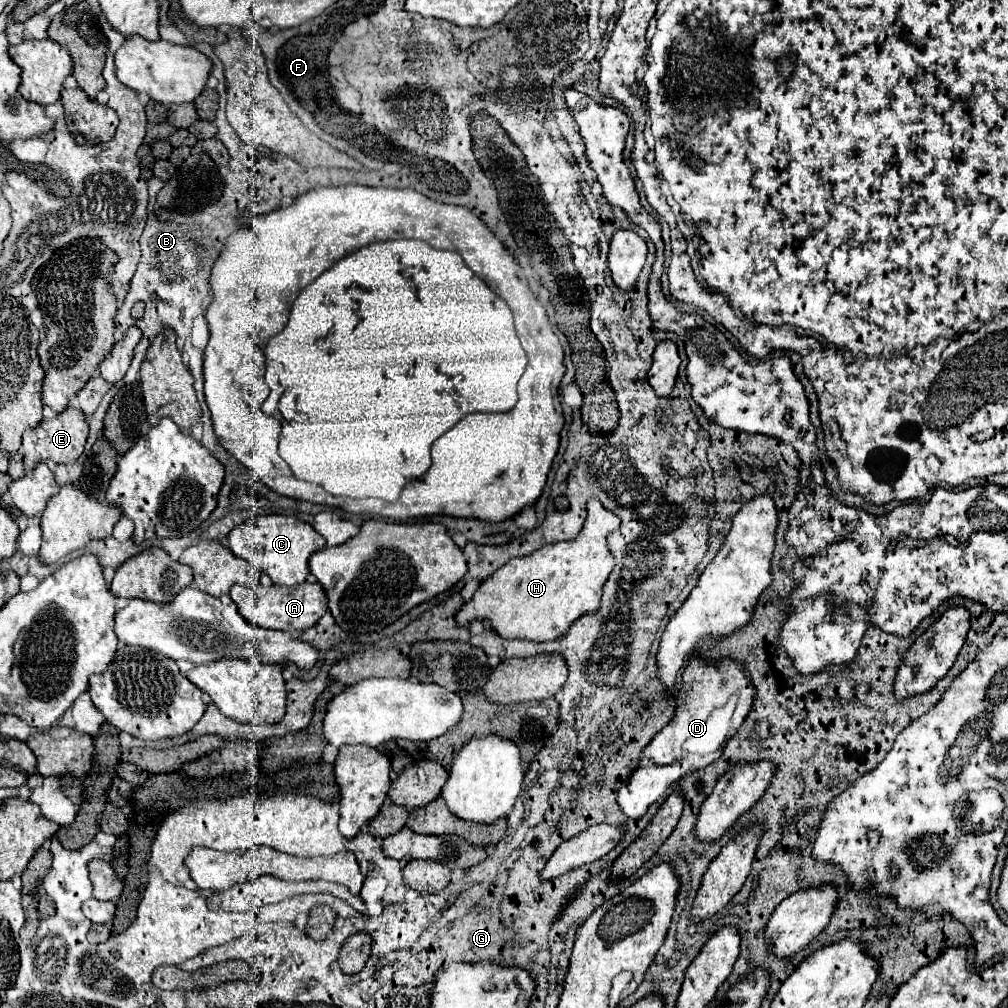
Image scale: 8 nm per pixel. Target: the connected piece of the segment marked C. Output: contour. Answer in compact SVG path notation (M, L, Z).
M257 516L247 524L233 528L227 542L235 556L249 560L279 586L295 586L305 582L311 554L325 548L325 538L315 532L313 526L297 520L295 516Z

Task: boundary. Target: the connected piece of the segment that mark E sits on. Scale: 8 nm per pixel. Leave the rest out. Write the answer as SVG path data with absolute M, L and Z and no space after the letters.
M67 408L51 420L43 420L35 430L27 430L23 434L23 462L29 470L33 470L39 462L53 460L55 464L73 464L81 454L87 440L89 426L85 422L85 414L77 408Z

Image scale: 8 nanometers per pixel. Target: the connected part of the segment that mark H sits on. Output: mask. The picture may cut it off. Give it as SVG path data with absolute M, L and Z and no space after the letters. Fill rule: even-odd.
M591 498L587 502L587 520L575 540L543 546L525 558L511 558L491 578L481 582L471 602L467 602L457 612L455 616L457 626L469 626L473 620L489 620L491 630L495 630L497 636L507 638L507 640L521 638L521 640L531 640L531 642L549 642L549 640L561 638L563 634L567 634L569 626L577 618L599 610L603 584L609 580L613 566L615 566L615 558L607 548L607 534L617 530L619 524L621 520L611 510L603 508L603 504L597 498Z

